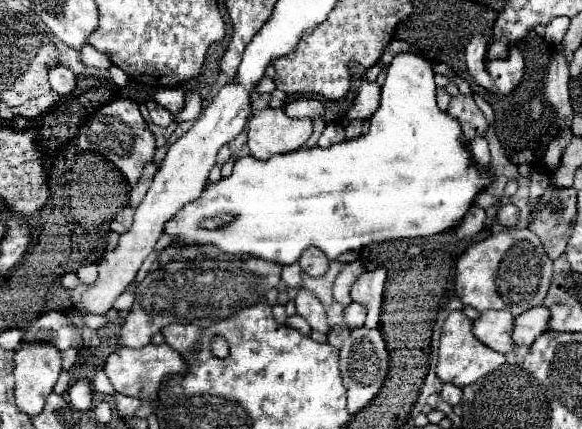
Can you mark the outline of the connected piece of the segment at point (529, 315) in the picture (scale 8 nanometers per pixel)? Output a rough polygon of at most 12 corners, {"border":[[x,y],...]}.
{"border":[[543,305],[521,313],[513,323],[513,343],[529,347],[547,331]]}

